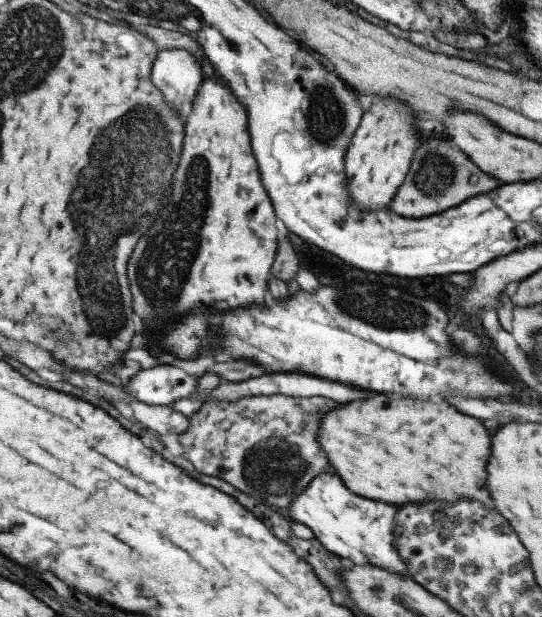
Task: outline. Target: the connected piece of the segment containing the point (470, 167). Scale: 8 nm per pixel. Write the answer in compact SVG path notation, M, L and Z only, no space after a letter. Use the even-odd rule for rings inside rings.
M437 138L425 139L415 152L411 170L401 189L395 194L389 208L407 218L423 218L449 210L473 194L486 194L499 187L501 182L479 170L467 155L452 142Z

